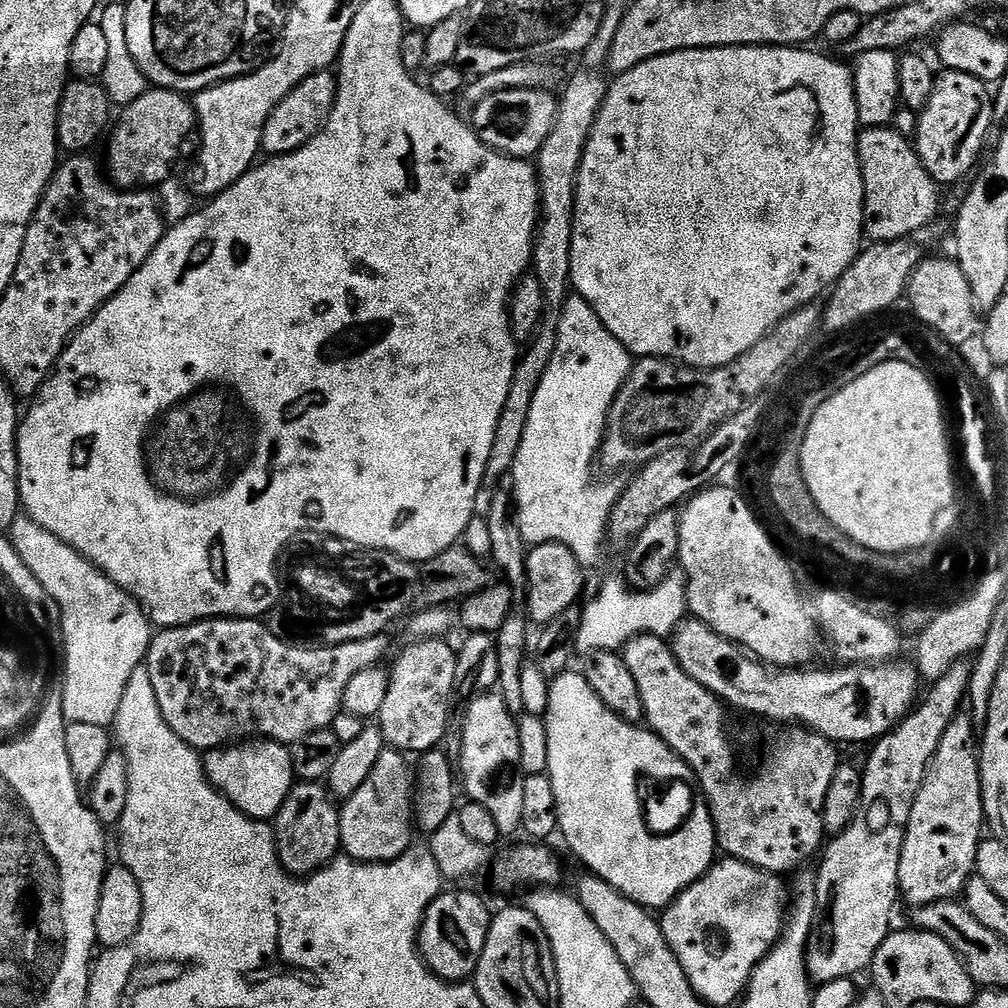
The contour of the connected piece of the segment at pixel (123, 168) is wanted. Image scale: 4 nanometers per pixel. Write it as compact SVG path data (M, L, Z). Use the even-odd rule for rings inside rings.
M149 87L134 102L123 105L120 121L115 121L108 140L108 168L106 176L121 190L140 190L145 186L159 186L173 179L172 167L180 156L180 147L188 135L197 131L196 110L187 95L170 88Z

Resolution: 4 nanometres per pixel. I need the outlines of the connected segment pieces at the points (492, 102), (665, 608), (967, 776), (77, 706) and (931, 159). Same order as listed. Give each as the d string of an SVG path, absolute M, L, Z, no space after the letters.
M515 88L490 94L471 109L470 127L487 148L503 156L513 156L515 160L528 160L539 152L556 121L558 100L552 94L538 88Z
M669 574L657 588L647 590L630 591L629 585L623 579L620 580L606 581L601 586L600 593L588 605L583 605L580 629L574 641L577 653L598 650L615 652L623 649L635 636L642 634L668 638L685 620L688 612L688 590L683 575Z
M958 714L946 726L938 750L926 770L926 778L918 790L918 798L910 810L906 826L906 838L902 846L902 858L898 866L900 896L908 899L912 906L933 904L939 900L950 900L959 897L968 879L976 871L976 851L986 828L984 814L984 791L980 785L980 758L978 755L978 732L971 715Z
M17 518L11 526L10 539L22 562L30 566L30 574L42 582L47 599L60 607L58 631L63 636L62 706L65 721L68 724L86 722L103 728L115 725L118 706L122 706L122 696L126 694L130 674L134 674L134 670L147 661L148 648L152 645L154 625L147 612L130 593L119 588L100 568L95 568L86 557L78 554L78 550L59 540L52 532L38 527L32 520Z
M944 70L937 75L934 94L930 94L930 102L919 113L917 120L920 121L916 124L916 136L914 135L916 153L920 155L925 170L937 185L952 184L977 167L984 139L988 136L988 127L994 124L994 96L990 88L988 92L988 88L985 81L970 74Z

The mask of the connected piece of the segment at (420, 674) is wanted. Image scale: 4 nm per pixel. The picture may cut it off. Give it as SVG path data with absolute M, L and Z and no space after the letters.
M447 639L416 640L409 648L400 652L400 657L390 664L388 674L388 689L386 702L382 702L382 710L378 717L380 733L384 735L384 743L389 749L405 754L423 754L437 747L440 739L443 741L449 735L448 711L452 708L454 699L454 670L456 669L457 649L448 645Z

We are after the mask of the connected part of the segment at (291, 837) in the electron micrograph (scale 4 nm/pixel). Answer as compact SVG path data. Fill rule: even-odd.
M320 782L293 783L286 802L282 802L274 818L274 831L276 833L276 853L280 856L280 864L290 875L297 878L307 878L313 872L319 872L330 861L335 860L341 851L340 808L332 793Z

